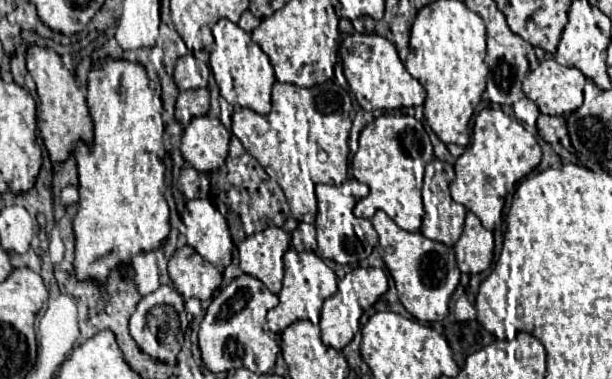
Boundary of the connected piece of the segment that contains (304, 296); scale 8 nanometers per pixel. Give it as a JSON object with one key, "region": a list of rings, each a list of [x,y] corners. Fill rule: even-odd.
{"region":[[[288,248],[284,254],[284,286],[278,298],[278,306],[272,308],[266,316],[270,332],[280,334],[296,320],[310,320],[312,324],[320,322],[320,308],[324,298],[316,286],[306,282],[300,266],[300,252],[294,248]]]}

